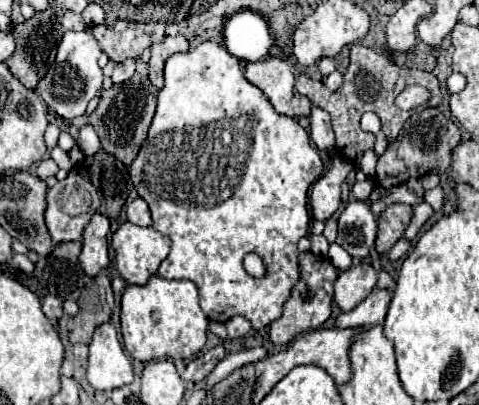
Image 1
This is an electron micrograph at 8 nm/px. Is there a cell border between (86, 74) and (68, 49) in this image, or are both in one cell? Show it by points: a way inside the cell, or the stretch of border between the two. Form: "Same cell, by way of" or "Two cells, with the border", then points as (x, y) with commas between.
Same cell, by way of (80, 53), (74, 42)

